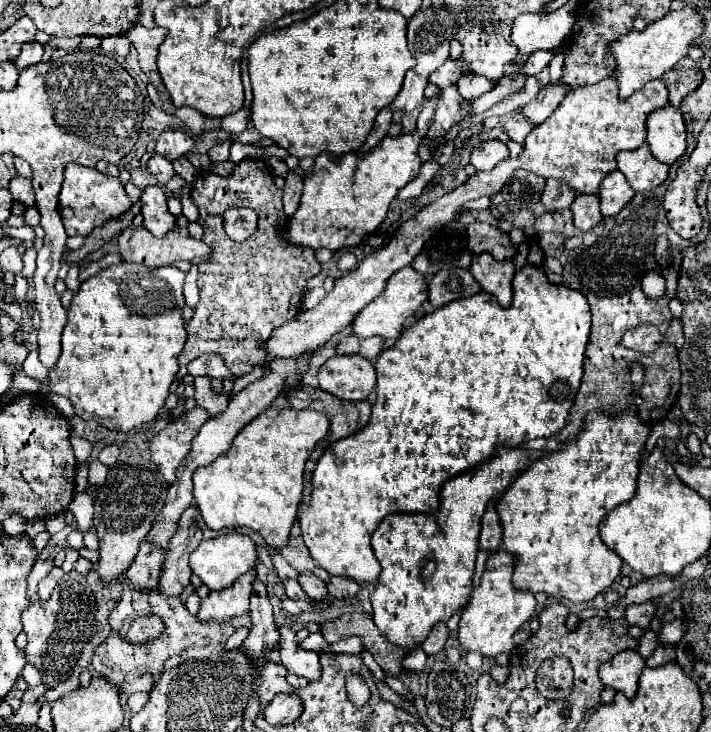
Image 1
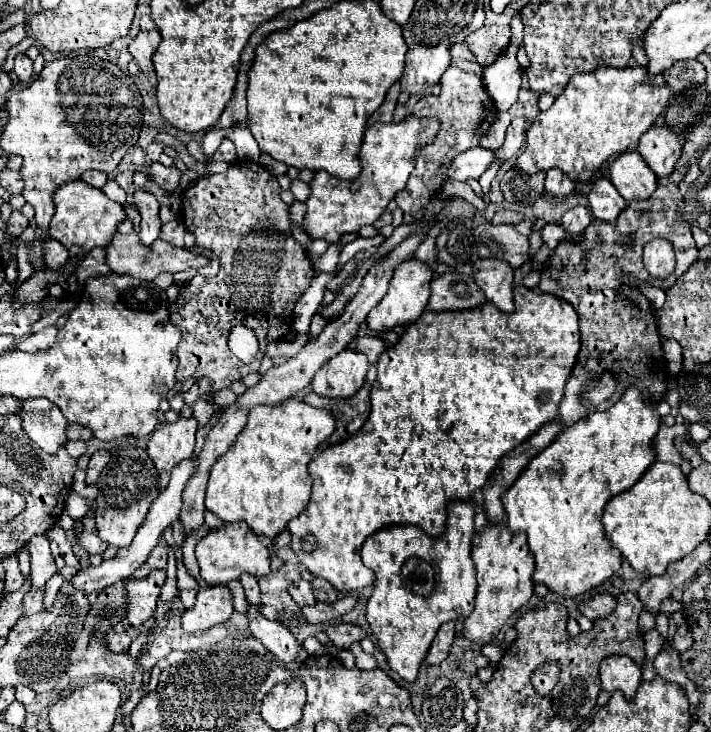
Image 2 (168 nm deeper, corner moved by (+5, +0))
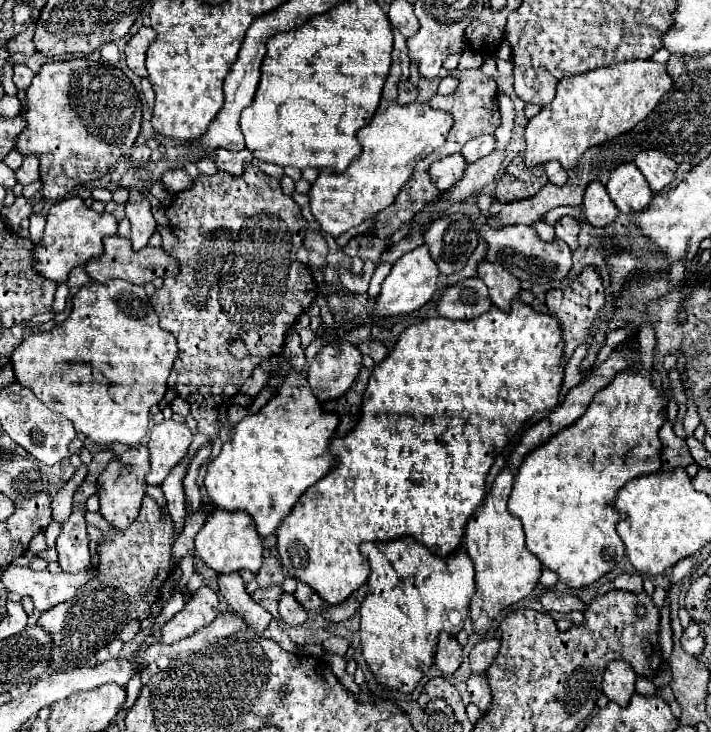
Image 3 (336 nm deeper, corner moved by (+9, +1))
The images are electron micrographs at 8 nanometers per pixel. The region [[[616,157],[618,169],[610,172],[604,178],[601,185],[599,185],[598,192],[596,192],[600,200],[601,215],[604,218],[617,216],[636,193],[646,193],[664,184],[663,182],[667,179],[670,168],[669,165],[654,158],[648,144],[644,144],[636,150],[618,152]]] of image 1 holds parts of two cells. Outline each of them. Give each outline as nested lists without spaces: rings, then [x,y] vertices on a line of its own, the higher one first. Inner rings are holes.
[[[648,144],[636,150],[618,152],[616,157],[619,172],[635,193],[654,190],[667,179],[669,165],[655,159]]]
[[[617,169],[604,178],[596,194],[600,200],[601,215],[610,218],[617,216],[636,193],[629,186],[623,173]]]

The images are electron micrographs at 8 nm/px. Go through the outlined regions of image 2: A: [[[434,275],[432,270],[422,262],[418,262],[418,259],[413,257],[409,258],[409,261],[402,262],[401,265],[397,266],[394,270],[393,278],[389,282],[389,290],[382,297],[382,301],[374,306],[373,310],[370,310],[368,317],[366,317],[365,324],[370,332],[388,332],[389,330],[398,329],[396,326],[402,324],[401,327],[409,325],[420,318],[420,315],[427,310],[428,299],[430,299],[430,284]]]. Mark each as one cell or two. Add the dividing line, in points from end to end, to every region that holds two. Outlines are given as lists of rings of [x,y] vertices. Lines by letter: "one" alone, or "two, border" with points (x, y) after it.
A: one

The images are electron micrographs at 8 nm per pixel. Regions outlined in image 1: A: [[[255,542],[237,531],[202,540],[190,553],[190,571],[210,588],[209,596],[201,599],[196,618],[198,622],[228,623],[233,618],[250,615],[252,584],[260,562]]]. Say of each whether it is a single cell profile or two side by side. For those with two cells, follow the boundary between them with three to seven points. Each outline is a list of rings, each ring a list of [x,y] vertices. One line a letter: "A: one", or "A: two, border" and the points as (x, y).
A: two, border (255, 570), (251, 569), (243, 573), (230, 585), (211, 591)

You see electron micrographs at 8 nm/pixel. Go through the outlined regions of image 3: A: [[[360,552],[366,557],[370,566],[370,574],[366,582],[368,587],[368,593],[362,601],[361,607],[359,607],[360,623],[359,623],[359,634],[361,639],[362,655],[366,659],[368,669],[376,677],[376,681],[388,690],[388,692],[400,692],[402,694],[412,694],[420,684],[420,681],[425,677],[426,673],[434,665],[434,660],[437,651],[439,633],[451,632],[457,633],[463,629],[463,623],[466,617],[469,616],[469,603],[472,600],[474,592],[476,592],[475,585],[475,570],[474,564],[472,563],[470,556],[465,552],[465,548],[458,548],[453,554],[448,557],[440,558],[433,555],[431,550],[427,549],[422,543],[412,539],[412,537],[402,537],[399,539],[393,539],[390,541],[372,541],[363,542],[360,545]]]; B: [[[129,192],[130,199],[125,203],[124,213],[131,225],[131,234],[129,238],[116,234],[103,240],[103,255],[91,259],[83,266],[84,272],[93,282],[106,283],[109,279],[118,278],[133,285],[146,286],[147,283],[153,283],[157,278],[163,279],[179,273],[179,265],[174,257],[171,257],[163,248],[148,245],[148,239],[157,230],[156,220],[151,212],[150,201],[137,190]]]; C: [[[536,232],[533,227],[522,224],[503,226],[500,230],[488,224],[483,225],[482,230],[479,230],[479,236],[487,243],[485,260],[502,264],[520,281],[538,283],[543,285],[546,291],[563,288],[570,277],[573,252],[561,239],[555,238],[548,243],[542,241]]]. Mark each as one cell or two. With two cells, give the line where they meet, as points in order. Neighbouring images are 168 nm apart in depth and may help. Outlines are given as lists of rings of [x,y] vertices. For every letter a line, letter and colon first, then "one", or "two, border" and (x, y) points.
A: one
B: two, border (129, 238), (130, 246), (134, 250), (139, 250), (143, 246), (148, 245)
C: one

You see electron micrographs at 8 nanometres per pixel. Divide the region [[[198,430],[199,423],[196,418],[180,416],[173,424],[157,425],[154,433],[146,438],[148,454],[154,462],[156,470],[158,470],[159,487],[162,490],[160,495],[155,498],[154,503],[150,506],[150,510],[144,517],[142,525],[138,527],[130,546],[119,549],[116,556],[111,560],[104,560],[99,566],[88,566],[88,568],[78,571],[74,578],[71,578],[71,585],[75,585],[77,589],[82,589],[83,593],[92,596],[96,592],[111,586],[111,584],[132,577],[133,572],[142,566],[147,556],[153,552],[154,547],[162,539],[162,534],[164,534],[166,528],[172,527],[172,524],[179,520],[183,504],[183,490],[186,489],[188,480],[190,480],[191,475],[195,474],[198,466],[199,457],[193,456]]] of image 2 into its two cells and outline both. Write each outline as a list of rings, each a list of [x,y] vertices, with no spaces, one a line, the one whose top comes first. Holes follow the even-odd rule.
[[[180,416],[173,424],[165,423],[157,425],[154,433],[146,438],[147,451],[154,462],[156,470],[159,475],[159,487],[161,490],[167,488],[170,478],[171,470],[179,462],[193,455],[195,444],[197,442],[197,431],[199,430],[199,423],[196,418],[183,418]]]
[[[192,455],[190,458],[186,458],[179,462],[178,465],[174,466],[171,470],[171,478],[167,488],[161,491],[158,498],[155,498],[148,514],[144,517],[142,525],[138,527],[138,531],[136,531],[130,546],[119,549],[116,556],[111,560],[104,560],[99,566],[88,566],[88,568],[78,571],[74,578],[71,578],[71,585],[75,585],[77,589],[82,589],[83,593],[92,596],[96,594],[96,592],[111,586],[111,584],[132,577],[133,572],[142,566],[147,556],[150,555],[154,547],[158,545],[166,528],[172,527],[172,524],[179,520],[180,510],[183,504],[183,490],[186,489],[186,484],[188,480],[190,480],[191,475],[195,474],[197,470],[198,459],[199,457]]]

